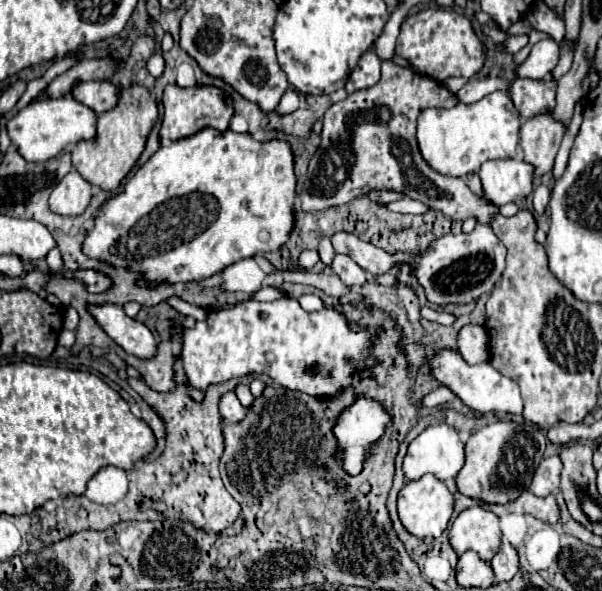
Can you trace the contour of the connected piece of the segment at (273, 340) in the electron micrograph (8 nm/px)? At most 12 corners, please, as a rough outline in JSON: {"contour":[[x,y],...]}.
{"contour":[[246,300],[184,330],[188,382],[268,374],[326,398],[370,334],[334,308]]}

